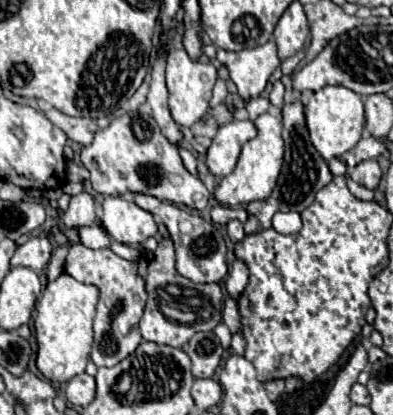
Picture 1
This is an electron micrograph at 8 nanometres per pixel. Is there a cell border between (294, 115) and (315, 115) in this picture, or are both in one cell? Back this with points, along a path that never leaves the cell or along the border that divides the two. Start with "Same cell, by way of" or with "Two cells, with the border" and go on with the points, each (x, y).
Two cells, with the border (305, 108), (307, 131), (309, 132), (311, 143), (320, 153), (320, 156), (327, 161)

